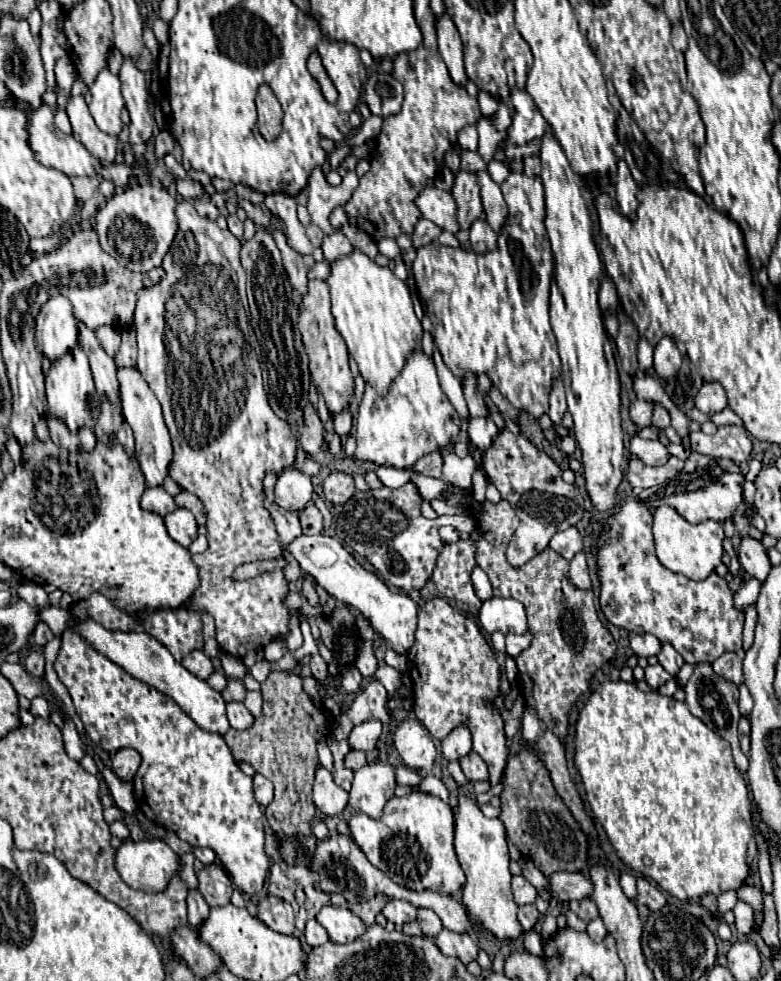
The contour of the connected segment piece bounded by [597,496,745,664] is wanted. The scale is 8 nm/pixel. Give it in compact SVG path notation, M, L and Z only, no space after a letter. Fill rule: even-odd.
M627 498L621 510L607 520L607 530L597 542L599 548L599 580L601 610L607 620L633 634L655 634L661 642L669 642L685 662L713 662L725 650L741 650L743 612L733 606L733 592L715 572L695 582L683 574L667 570L657 554L651 532L653 516L637 498Z

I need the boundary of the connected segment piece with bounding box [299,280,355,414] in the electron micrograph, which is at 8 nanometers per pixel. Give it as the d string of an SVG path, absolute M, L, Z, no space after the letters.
M323 280L309 282L309 294L303 296L303 310L299 312L299 330L303 334L303 344L309 354L309 370L313 382L321 388L325 402L333 414L339 414L349 406L353 398L353 376L347 362L347 346L341 334L335 330L335 320L331 314L331 298L329 286Z

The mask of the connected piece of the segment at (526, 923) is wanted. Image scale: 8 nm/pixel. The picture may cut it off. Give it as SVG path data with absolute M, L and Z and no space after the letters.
M525 904L525 906L519 906L519 922L523 926L525 932L533 930L535 922L539 918L539 910L535 908L535 904Z

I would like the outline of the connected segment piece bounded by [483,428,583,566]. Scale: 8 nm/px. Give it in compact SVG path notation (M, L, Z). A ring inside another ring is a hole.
M507 428L499 432L499 436L493 440L491 448L485 450L485 472L489 476L489 480L497 486L497 490L501 492L501 498L505 498L507 502L511 502L513 510L517 512L521 524L515 530L513 538L511 538L511 546L507 548L507 558L513 566L523 566L527 560L531 560L535 554L539 554L541 550L545 550L549 546L549 540L553 538L555 532L559 530L567 530L571 526L575 526L581 516L583 516L583 496L579 494L579 490L571 484L567 484L561 478L561 468L559 464L547 456L543 450L539 450L537 446L533 446L527 438L523 438L521 434L515 436L511 434Z

